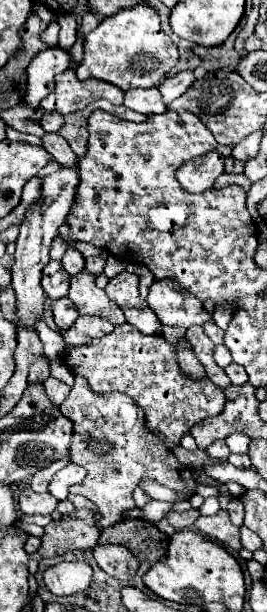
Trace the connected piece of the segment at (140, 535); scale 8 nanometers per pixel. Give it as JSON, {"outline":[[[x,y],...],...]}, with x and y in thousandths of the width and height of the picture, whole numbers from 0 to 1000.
{"outline":[[[506,846],[506,850],[453,850],[408,863],[386,863],[371,869],[371,889],[446,889],[483,895],[506,908],[521,908],[521,935],[498,948],[498,954],[528,964],[536,958],[536,938],[558,931],[588,915],[610,912],[625,899],[625,876],[588,866],[581,856]]]}

